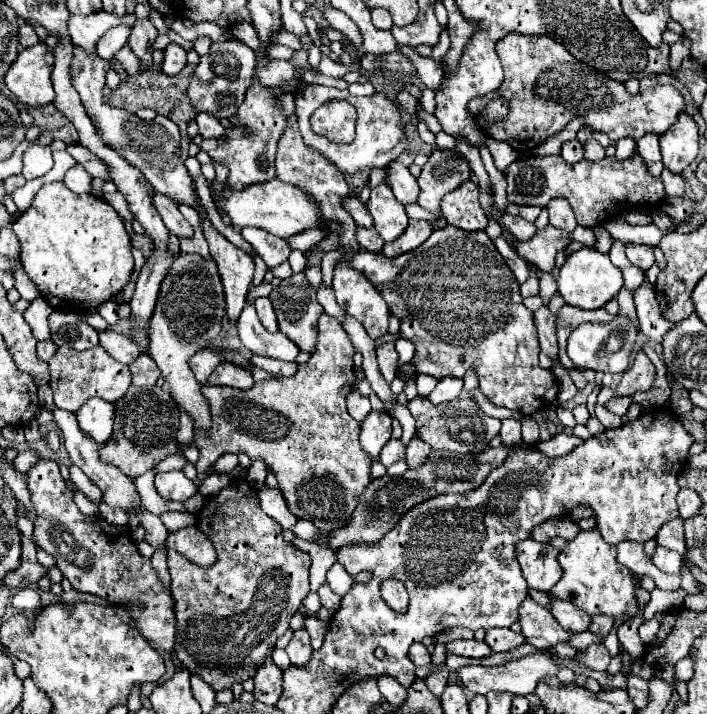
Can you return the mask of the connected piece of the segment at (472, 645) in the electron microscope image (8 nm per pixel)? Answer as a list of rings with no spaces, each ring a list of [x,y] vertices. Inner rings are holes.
[[[451,641],[447,643],[447,653],[455,653],[455,655],[463,655],[463,657],[471,657],[471,659],[481,659],[481,657],[489,657],[491,655],[491,647],[483,641]]]

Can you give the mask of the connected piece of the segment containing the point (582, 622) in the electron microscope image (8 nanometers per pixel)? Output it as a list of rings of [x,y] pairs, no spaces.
[[[553,599],[553,617],[571,633],[583,633],[589,631],[591,625],[591,615],[587,615],[585,611],[579,611],[577,607],[573,607],[569,601],[555,601]]]

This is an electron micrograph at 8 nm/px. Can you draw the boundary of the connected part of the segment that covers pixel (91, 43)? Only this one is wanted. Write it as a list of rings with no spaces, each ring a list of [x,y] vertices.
[[[105,9],[93,13],[93,15],[71,15],[67,21],[67,29],[69,29],[69,37],[75,45],[83,47],[85,51],[93,51],[97,41],[101,39],[101,35],[109,29],[121,23],[125,23],[133,28],[136,21],[134,13],[127,13],[123,17],[117,17],[115,13],[109,13]]]

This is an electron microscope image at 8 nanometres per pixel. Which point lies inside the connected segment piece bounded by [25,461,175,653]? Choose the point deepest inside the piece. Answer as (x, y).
(98, 557)

